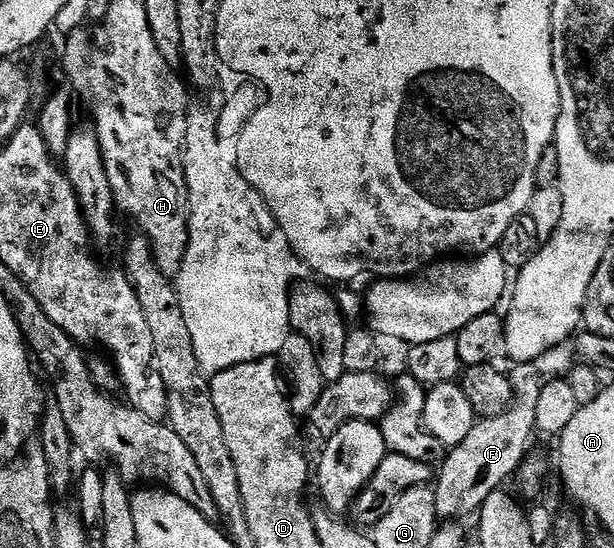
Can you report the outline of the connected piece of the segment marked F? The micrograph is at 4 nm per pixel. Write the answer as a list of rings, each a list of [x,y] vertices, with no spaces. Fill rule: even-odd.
[[[515,363],[513,367],[508,372],[514,391],[510,408],[504,410],[504,414],[496,414],[496,418],[479,419],[468,438],[447,451],[445,460],[437,469],[433,489],[436,510],[443,521],[462,518],[458,516],[466,516],[469,512],[477,513],[484,498],[499,491],[505,485],[502,483],[517,473],[522,461],[531,451],[530,439],[536,436],[536,402],[540,402],[544,375],[542,376],[537,363]]]

